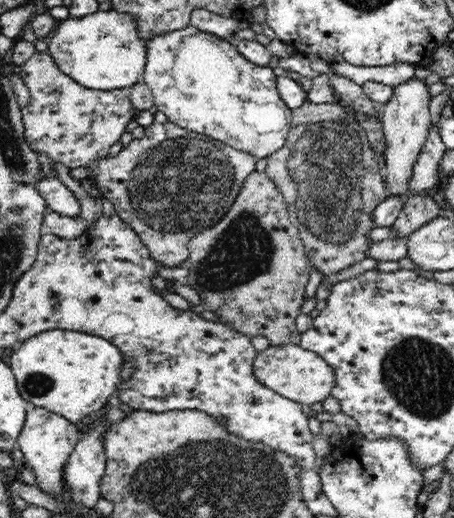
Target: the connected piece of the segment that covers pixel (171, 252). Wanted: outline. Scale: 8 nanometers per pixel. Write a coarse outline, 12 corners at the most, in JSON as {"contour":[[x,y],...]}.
{"contour":[[174,123],[85,164],[157,264],[230,210],[258,158]]}

